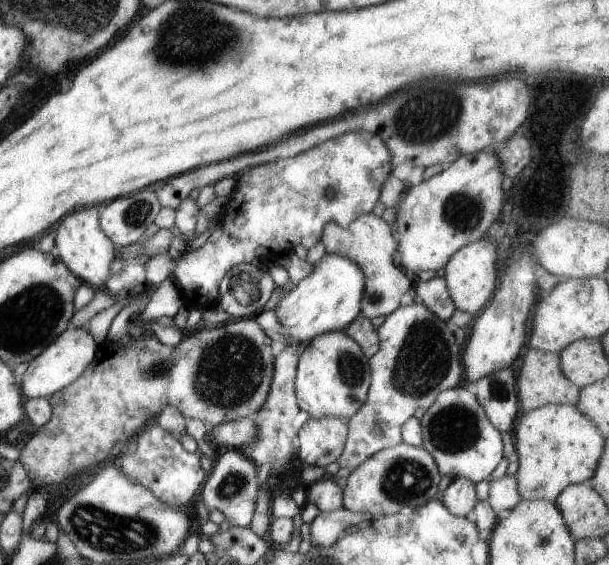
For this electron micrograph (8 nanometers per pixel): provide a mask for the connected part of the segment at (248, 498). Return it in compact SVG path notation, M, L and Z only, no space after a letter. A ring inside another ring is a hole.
M242 448L228 449L217 458L212 471L203 482L200 500L210 510L219 510L233 527L249 527L257 502L257 471L258 466L247 458Z

